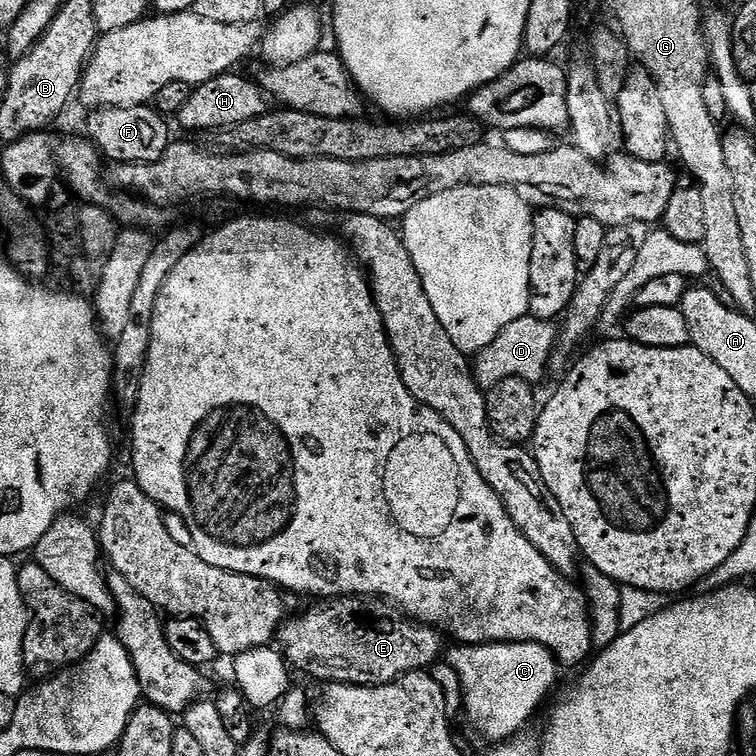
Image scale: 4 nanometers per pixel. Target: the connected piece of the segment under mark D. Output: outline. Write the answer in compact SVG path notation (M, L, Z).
M526 315L518 318L518 322L510 322L510 326L506 326L506 330L502 330L502 334L498 334L498 338L494 338L494 342L490 342L488 348L475 353L474 356L474 375L476 383L481 389L487 390L498 386L498 382L502 382L506 378L522 378L529 382L537 382L544 376L544 371L549 371L550 361L554 349L558 344L558 328L555 323L539 320L537 316Z

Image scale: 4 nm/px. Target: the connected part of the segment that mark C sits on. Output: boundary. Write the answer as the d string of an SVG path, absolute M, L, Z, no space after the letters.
M470 644L456 646L452 653L447 653L447 663L452 665L460 680L462 712L468 715L472 728L488 742L503 742L523 733L528 719L540 708L540 703L548 696L548 691L556 684L558 661L552 651L541 644Z

